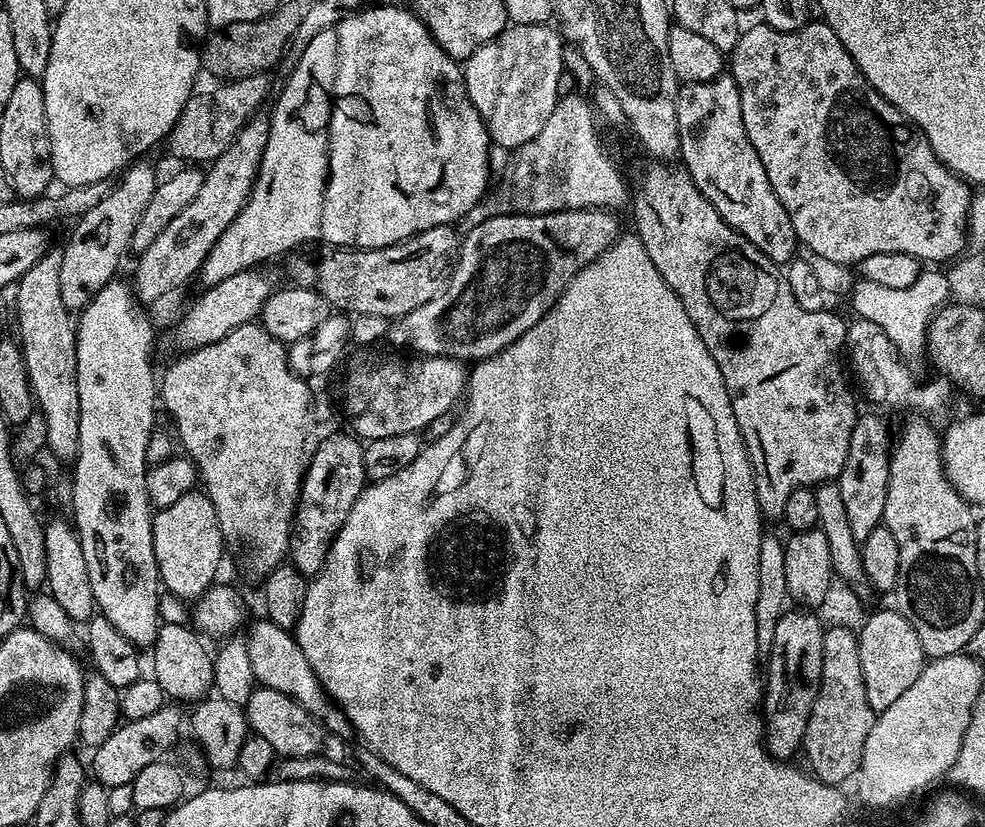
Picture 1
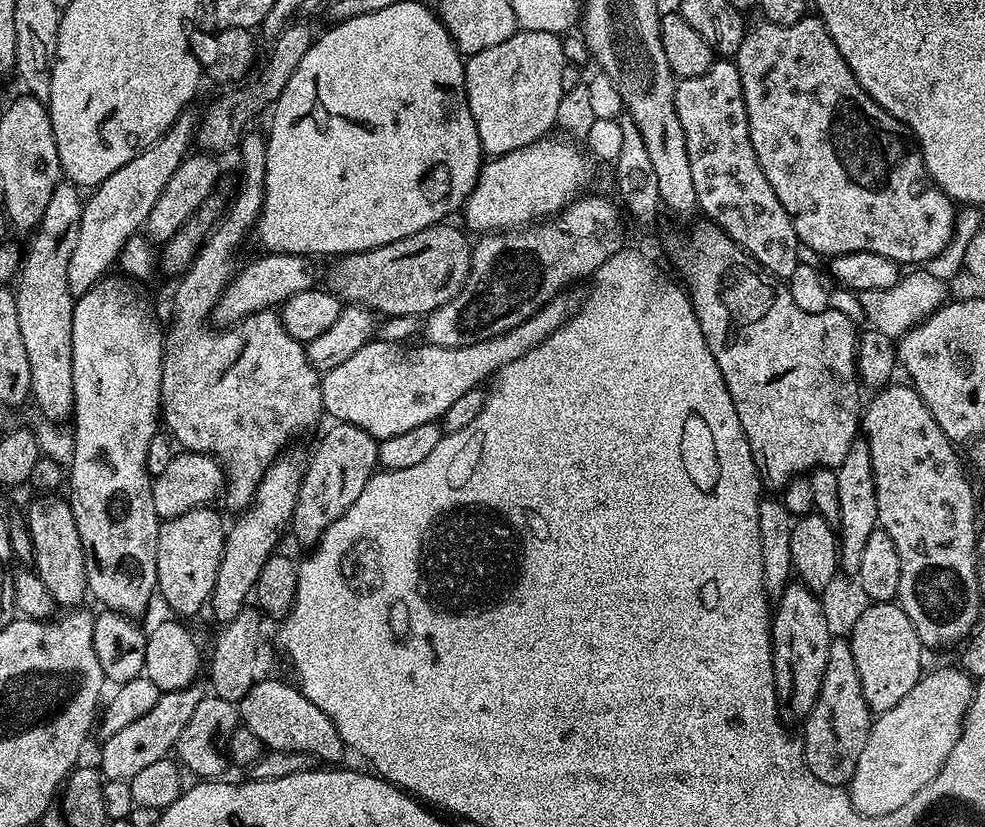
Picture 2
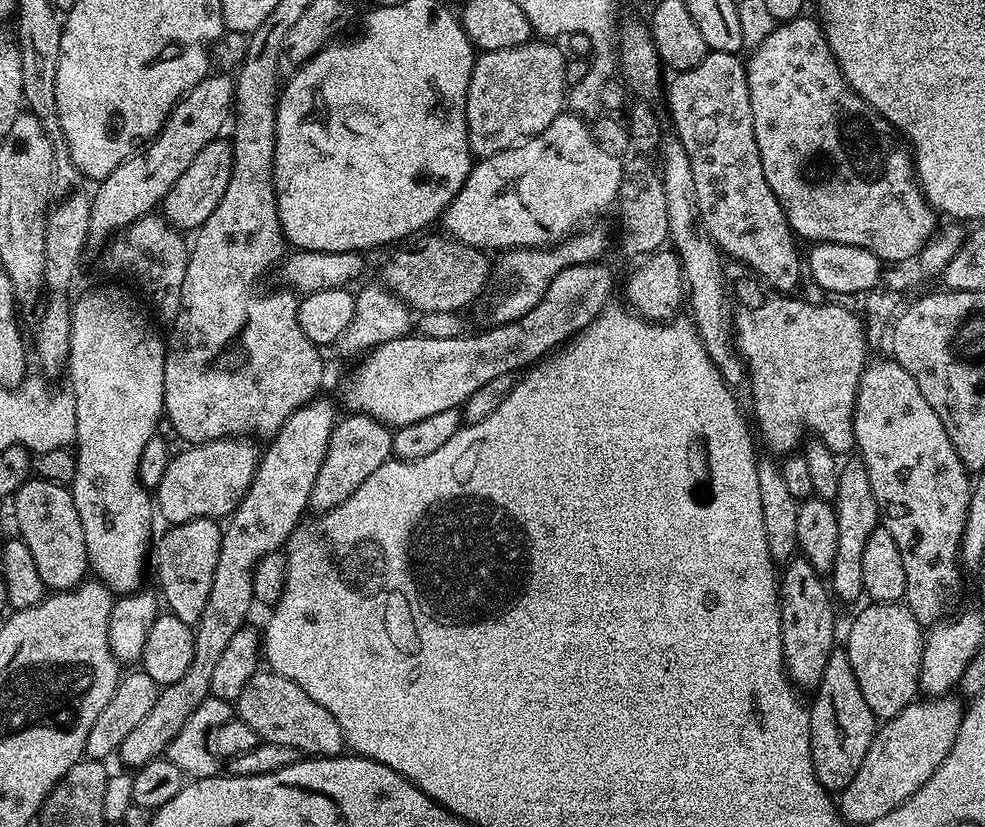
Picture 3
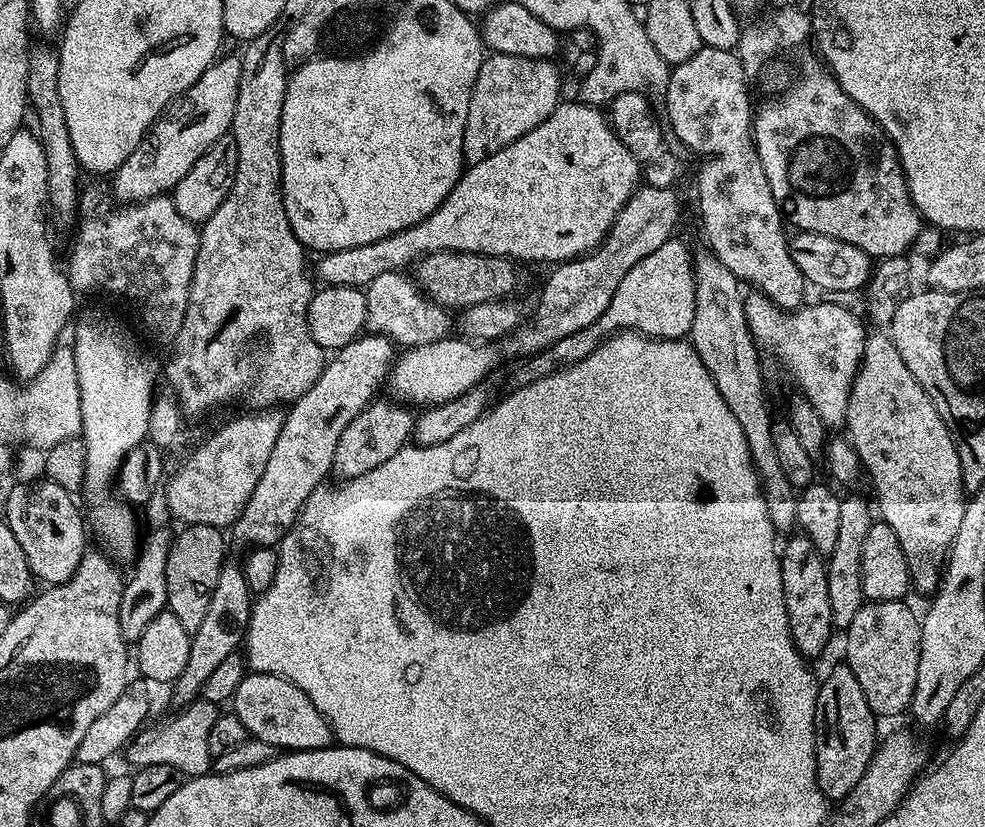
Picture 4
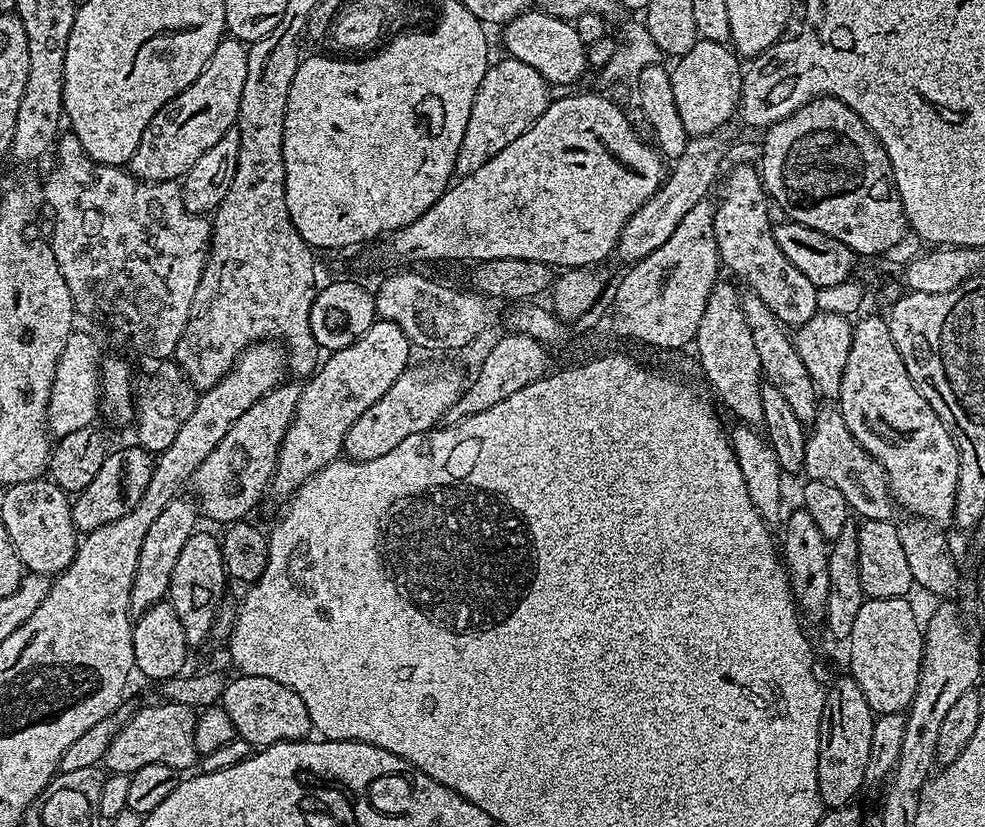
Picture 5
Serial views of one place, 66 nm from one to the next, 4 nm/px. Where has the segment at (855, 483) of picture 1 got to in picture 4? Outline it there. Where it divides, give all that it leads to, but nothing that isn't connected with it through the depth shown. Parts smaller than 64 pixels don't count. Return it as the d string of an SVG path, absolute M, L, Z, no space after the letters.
M844 496L840 501L840 525L838 526L838 542L834 542L834 550L827 557L828 589L830 590L830 618L837 629L847 630L850 622L854 622L854 614L866 602L862 590L862 546L866 542L866 533L874 522L874 512L860 496Z

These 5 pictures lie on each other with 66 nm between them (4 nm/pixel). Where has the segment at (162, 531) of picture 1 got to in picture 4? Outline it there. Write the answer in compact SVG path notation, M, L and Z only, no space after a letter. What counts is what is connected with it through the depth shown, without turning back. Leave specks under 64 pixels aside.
M189 524L181 527L173 535L170 554L166 558L166 598L167 611L182 622L189 634L202 626L206 610L210 607L210 594L214 594L214 586L218 583L218 574L226 562L224 556L224 536L221 529L214 526Z

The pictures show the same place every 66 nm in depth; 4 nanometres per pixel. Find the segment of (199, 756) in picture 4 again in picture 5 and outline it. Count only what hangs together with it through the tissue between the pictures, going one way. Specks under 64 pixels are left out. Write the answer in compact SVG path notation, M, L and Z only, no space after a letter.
M159 703L134 713L121 723L120 732L110 742L102 761L109 773L131 774L142 770L142 766L154 766L154 762L177 770L197 767L198 753L194 744L197 713L185 704Z

